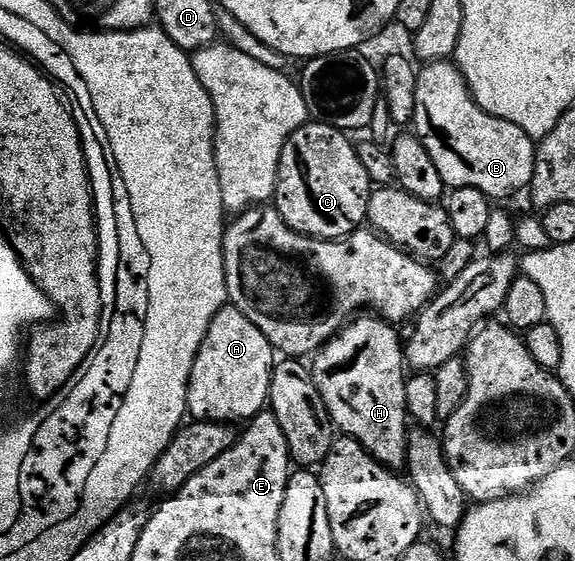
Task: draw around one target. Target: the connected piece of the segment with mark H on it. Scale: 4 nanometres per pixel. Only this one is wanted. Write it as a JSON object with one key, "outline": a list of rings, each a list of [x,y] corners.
{"outline":[[[358,315],[312,357],[320,395],[339,434],[359,441],[375,459],[395,471],[406,469],[406,379],[408,357],[393,324],[377,315]]]}

